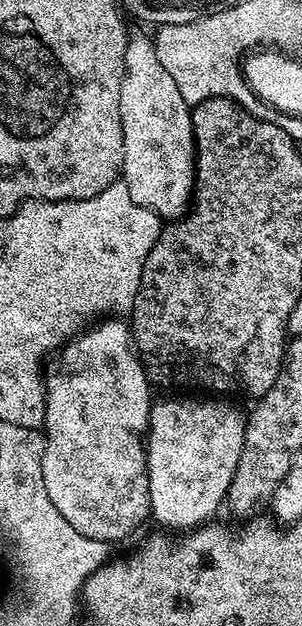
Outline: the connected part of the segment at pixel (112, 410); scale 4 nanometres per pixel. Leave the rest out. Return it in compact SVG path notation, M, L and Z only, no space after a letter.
M100 320L96 323L97 326L94 326L95 324L89 325L87 329L85 329L83 332L77 334L74 338L72 338L71 341L67 343L59 351L60 354L60 370L56 370L53 372L52 375L47 375L46 378L46 416L44 417L44 425L42 427L42 433L45 437L44 439L44 459L42 460L42 468L40 469L40 475L44 478L44 484L42 489L49 493L50 499L52 499L52 502L54 502L54 505L60 512L63 514L64 518L66 518L67 522L73 526L73 528L78 531L83 536L86 536L86 538L94 539L94 540L100 540L107 542L109 544L116 543L116 540L122 540L126 536L130 535L145 519L148 520L150 513L151 513L151 502L149 500L149 492L148 492L148 456L146 453L146 438L145 434L148 428L148 414L152 410L152 404L154 401L154 395L151 394L148 389L150 389L150 383L148 381L148 373L144 370L144 363L140 361L140 356L136 352L136 348L134 345L134 335L130 329L129 323L124 320L116 320L120 322L102 322L106 320Z

